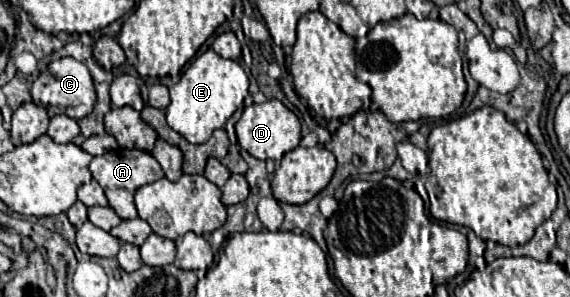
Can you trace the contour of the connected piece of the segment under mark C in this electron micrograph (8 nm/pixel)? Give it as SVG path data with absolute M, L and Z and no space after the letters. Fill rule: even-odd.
M61 58L61 60L51 62L47 66L47 70L43 74L39 74L39 78L33 82L31 96L33 96L35 104L47 108L49 116L65 114L65 116L71 116L73 120L85 118L93 110L95 100L97 100L95 86L93 86L87 66L75 58Z

